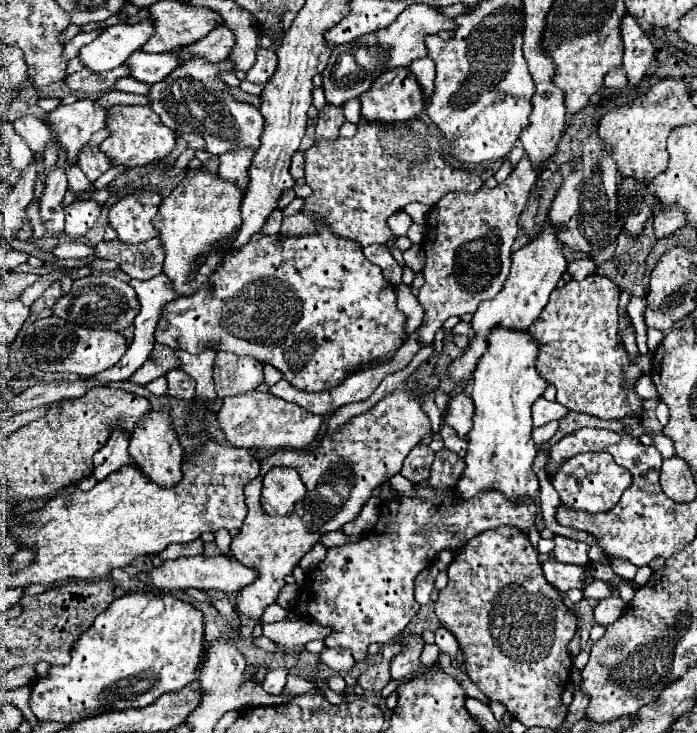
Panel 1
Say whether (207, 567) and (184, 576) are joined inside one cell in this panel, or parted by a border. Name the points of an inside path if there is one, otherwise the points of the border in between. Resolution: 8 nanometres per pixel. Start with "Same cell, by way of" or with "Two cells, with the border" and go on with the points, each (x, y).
Same cell, by way of (192, 567)

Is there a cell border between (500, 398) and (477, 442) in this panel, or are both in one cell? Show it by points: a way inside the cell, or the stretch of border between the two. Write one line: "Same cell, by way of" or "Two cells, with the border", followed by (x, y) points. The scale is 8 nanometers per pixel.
Same cell, by way of (504, 419)

